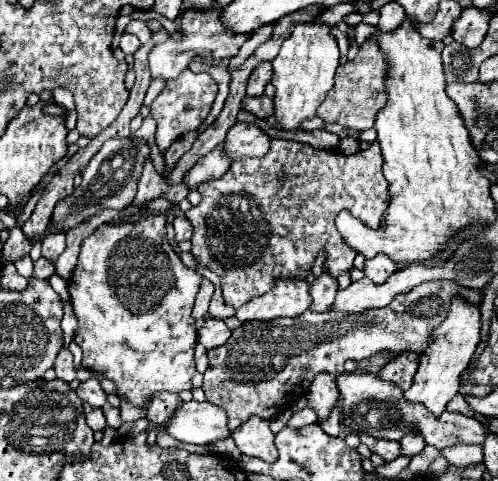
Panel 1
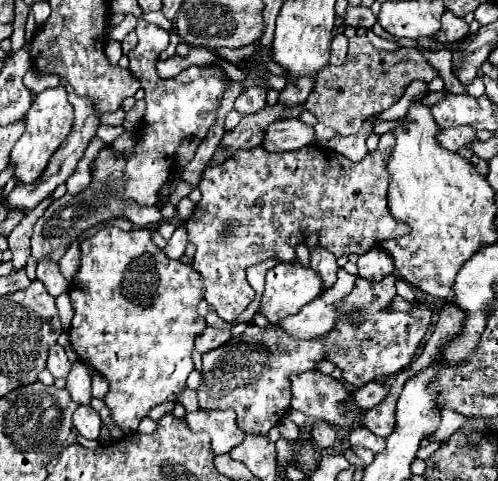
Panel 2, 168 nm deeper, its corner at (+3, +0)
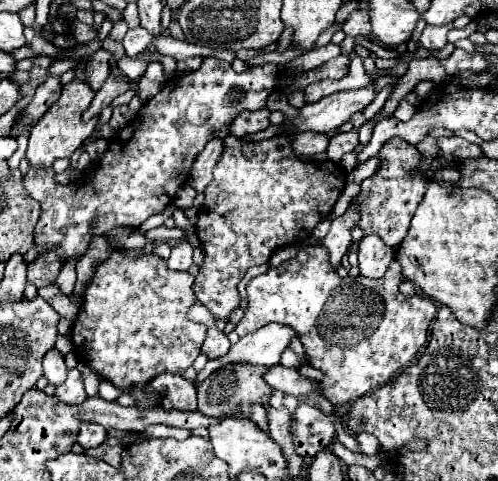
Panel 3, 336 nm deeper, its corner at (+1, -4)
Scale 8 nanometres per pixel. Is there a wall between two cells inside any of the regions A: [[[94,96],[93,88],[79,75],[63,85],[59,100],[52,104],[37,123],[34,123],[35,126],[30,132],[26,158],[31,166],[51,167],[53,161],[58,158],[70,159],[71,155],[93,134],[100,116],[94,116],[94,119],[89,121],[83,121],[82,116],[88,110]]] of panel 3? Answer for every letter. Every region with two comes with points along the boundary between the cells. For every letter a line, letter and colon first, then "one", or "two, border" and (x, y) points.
A: one

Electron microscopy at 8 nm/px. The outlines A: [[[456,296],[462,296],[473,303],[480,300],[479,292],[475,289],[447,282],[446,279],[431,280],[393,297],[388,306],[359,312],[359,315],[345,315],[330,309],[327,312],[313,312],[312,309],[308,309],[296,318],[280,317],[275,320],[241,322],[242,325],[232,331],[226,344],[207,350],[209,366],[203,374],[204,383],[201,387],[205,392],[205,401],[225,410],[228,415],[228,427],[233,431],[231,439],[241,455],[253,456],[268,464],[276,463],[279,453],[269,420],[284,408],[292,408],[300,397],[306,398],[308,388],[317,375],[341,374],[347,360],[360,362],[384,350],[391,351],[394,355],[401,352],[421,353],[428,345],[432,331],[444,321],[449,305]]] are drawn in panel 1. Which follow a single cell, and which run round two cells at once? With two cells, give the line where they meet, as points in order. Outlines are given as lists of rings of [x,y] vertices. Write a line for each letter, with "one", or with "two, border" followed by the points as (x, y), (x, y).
A: two, border (268, 421), (257, 415), (252, 415), (244, 423), (232, 430)

